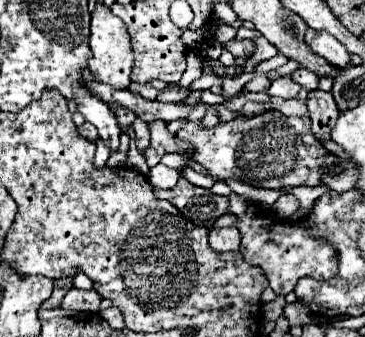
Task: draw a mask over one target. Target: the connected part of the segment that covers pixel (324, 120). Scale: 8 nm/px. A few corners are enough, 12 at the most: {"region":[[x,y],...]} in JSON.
{"region":[[309,92],[307,106],[313,136],[331,154],[349,154],[329,142],[337,118],[331,92]]}

